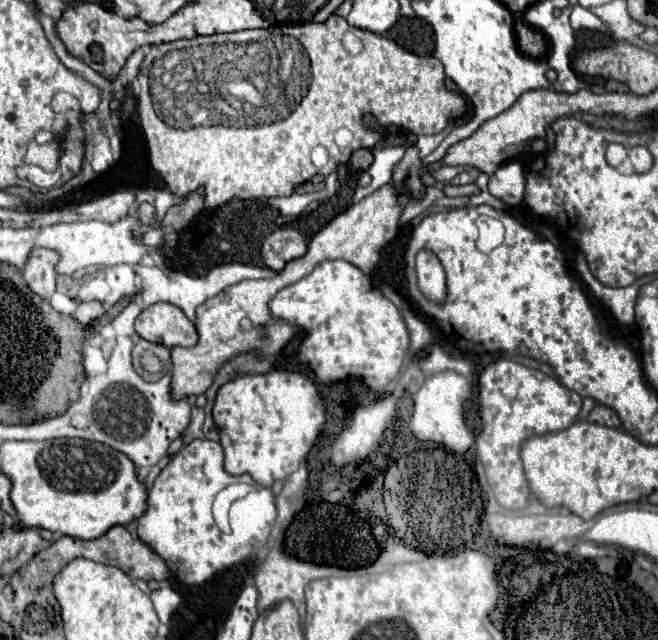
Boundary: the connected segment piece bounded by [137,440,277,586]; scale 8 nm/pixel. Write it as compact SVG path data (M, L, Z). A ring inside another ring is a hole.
M193 440L185 444L157 476L147 496L147 510L137 524L139 538L165 560L173 578L187 586L199 586L257 554L265 546L277 518L273 492L269 488L257 488L255 494L251 494L251 502L233 504L231 534L223 534L211 514L213 498L225 488L217 486L217 482L225 482L227 486L229 482L237 482L235 476L223 470L221 444L213 440Z

